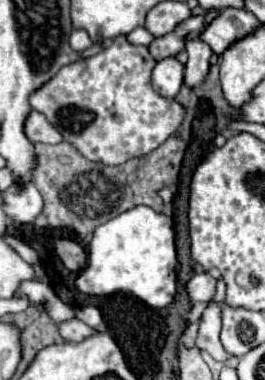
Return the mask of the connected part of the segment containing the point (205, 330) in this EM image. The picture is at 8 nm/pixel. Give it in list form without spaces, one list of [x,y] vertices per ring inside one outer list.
[[[219,281],[217,283],[217,295],[205,307],[203,319],[201,319],[201,325],[199,325],[199,331],[197,331],[197,347],[201,351],[207,351],[217,361],[229,359],[229,353],[225,353],[225,349],[221,349],[221,341],[219,341],[223,299],[225,299],[225,283]]]

